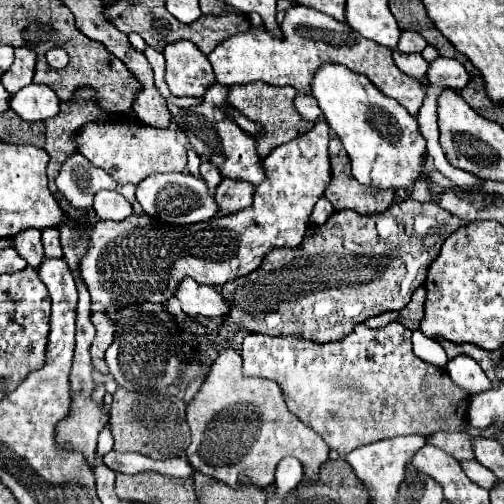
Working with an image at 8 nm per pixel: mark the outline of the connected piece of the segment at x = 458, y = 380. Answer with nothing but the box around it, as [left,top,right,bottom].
[446,356,492,394]

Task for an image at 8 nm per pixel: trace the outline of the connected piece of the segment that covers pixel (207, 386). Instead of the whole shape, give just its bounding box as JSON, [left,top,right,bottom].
[186,348,328,486]

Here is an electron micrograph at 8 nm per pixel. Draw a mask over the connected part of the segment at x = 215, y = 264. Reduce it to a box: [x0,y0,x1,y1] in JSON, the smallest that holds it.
[80,120,332,312]

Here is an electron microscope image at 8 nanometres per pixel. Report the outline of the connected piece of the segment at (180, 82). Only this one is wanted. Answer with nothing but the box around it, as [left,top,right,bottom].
[164,40,216,96]

